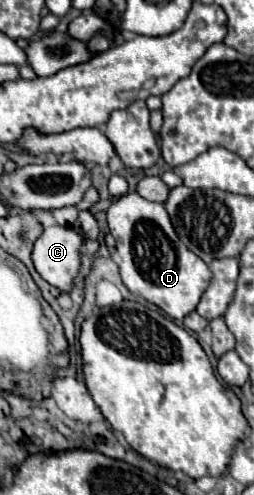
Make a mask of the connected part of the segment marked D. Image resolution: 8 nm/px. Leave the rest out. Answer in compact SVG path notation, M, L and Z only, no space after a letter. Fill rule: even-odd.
M139 193L123 195L123 197L115 199L111 203L111 207L107 209L107 225L111 229L111 235L117 241L117 257L119 257L121 279L123 279L125 287L131 293L141 295L149 303L157 305L159 309L163 309L175 321L183 321L189 313L193 313L197 309L197 305L201 301L201 295L205 293L205 289L211 283L211 271L199 257L195 257L195 253L191 253L179 241L179 237L175 235L175 229L173 229L173 225L169 221L169 215L167 215L163 205L151 203L151 201L143 199Z

